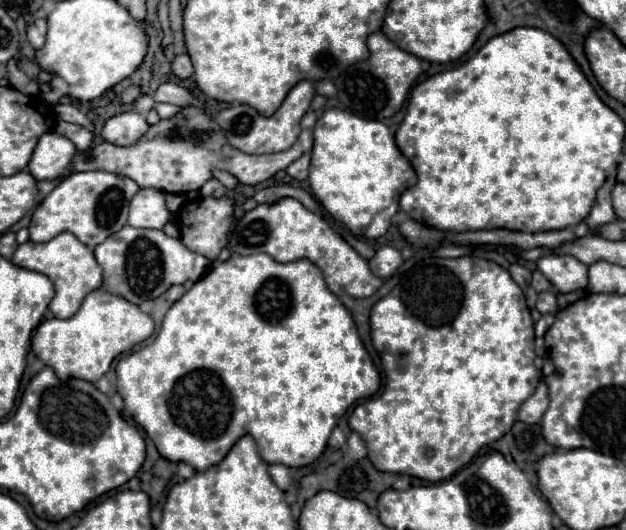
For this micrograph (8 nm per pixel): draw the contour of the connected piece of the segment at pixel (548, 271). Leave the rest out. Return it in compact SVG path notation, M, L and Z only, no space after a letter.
M548 251L538 259L538 269L560 293L586 289L588 285L588 267L570 255Z

